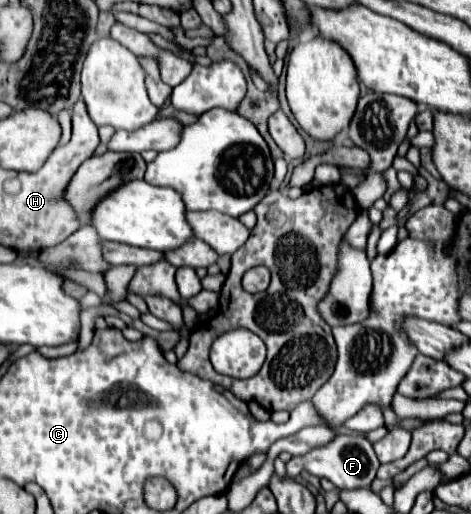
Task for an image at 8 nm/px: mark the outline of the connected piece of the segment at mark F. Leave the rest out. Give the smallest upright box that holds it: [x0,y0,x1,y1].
[287,434,379,490]

